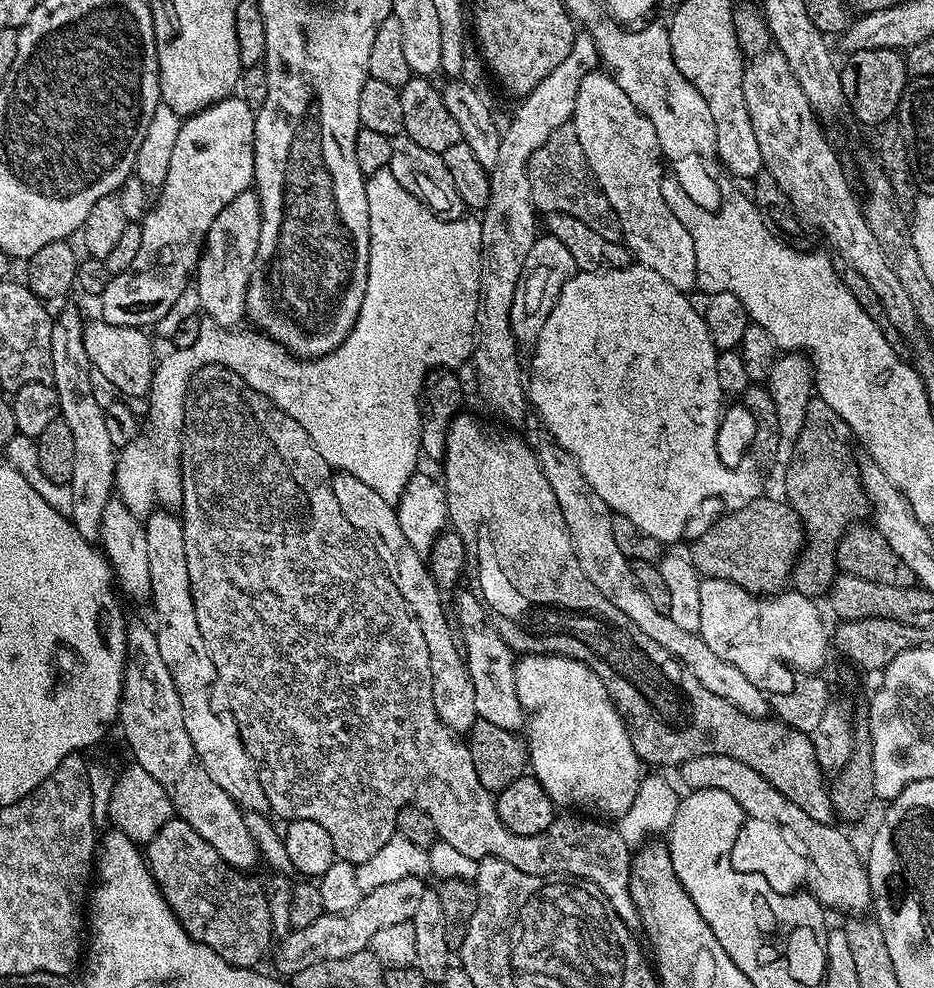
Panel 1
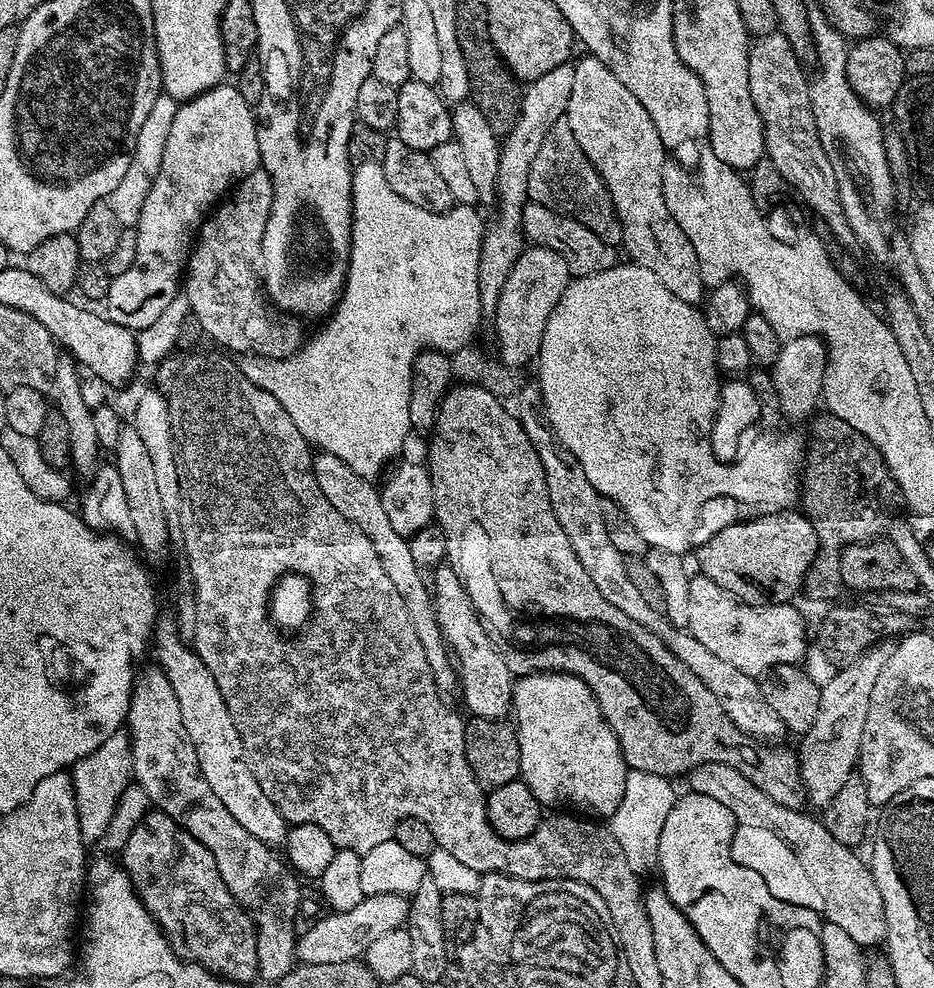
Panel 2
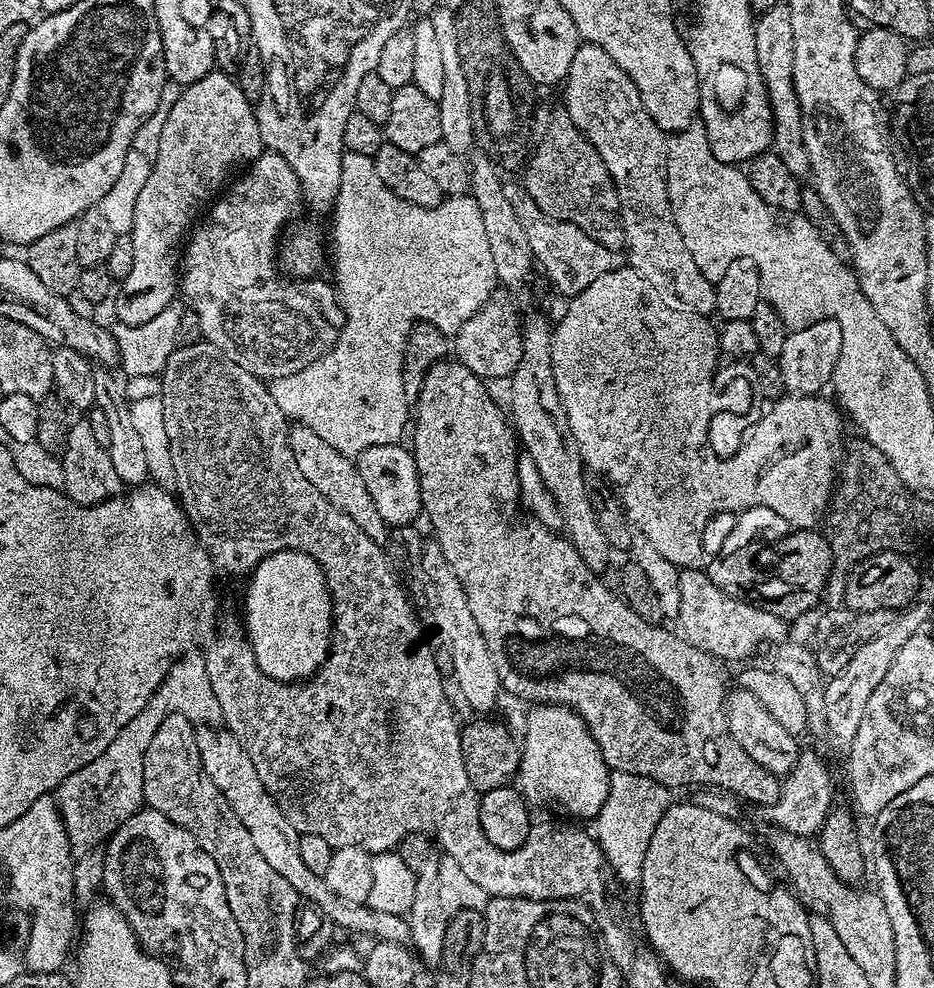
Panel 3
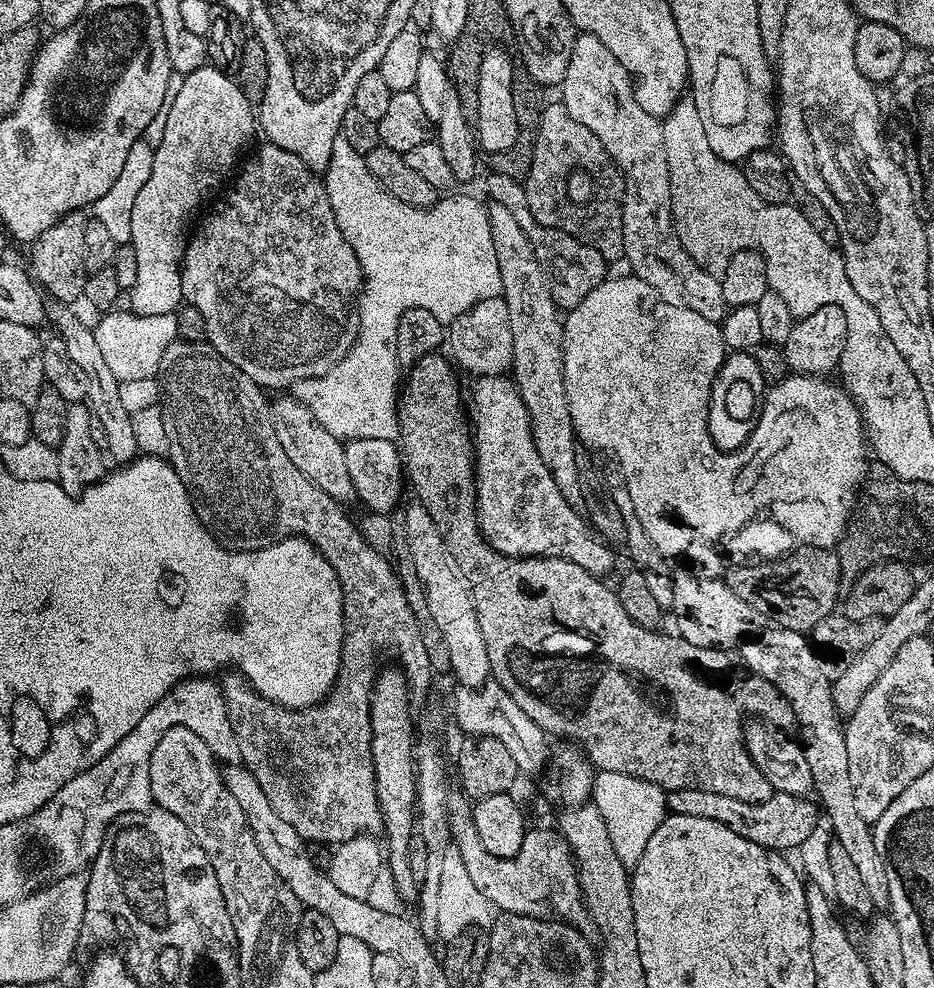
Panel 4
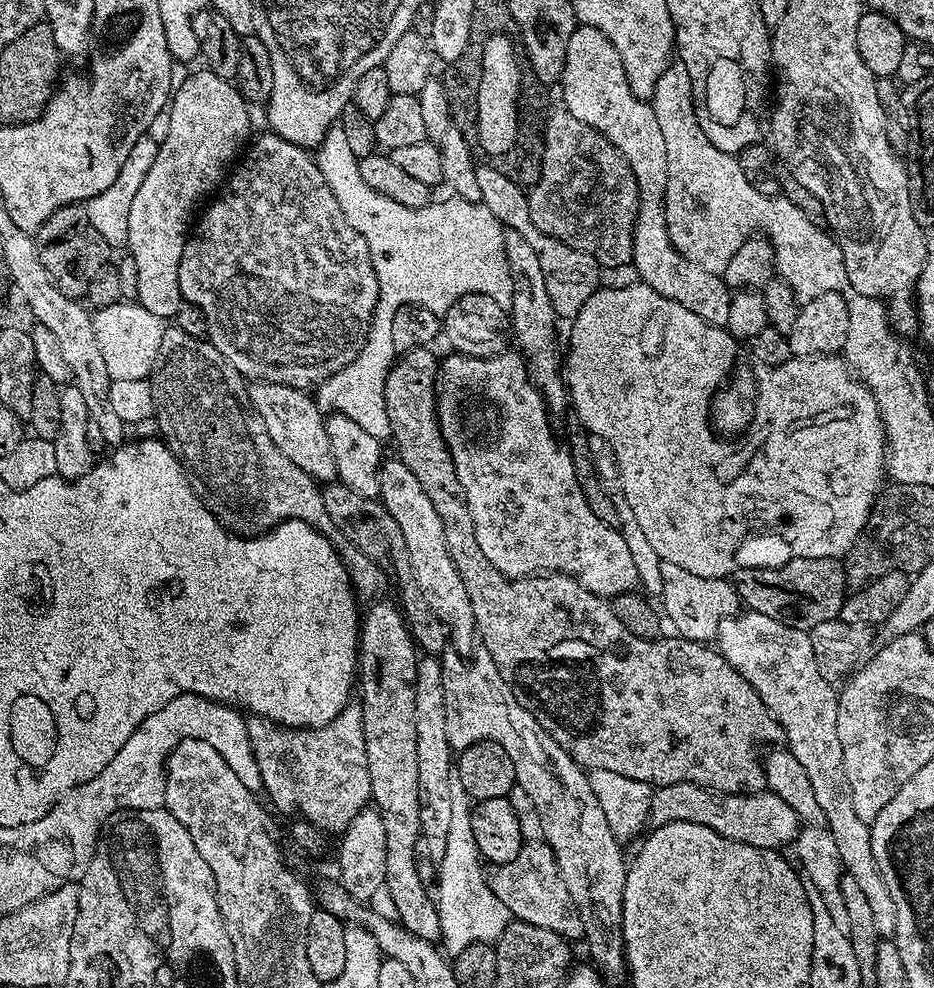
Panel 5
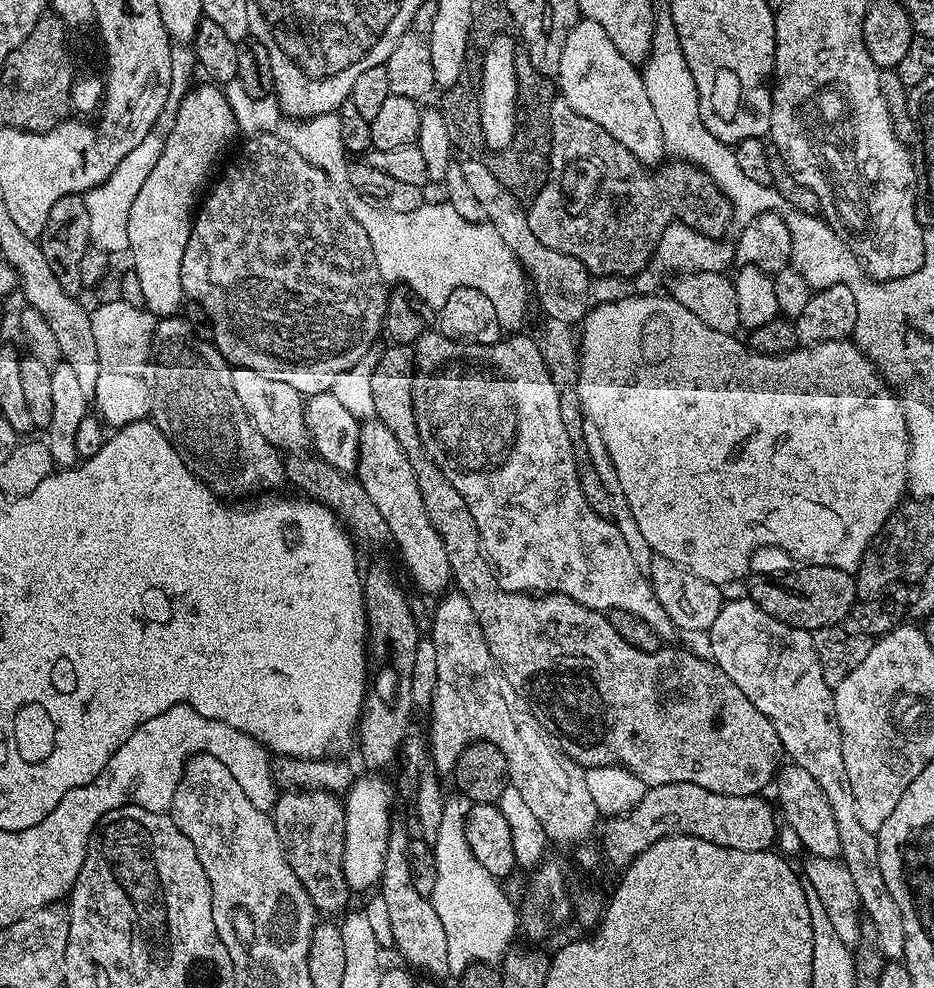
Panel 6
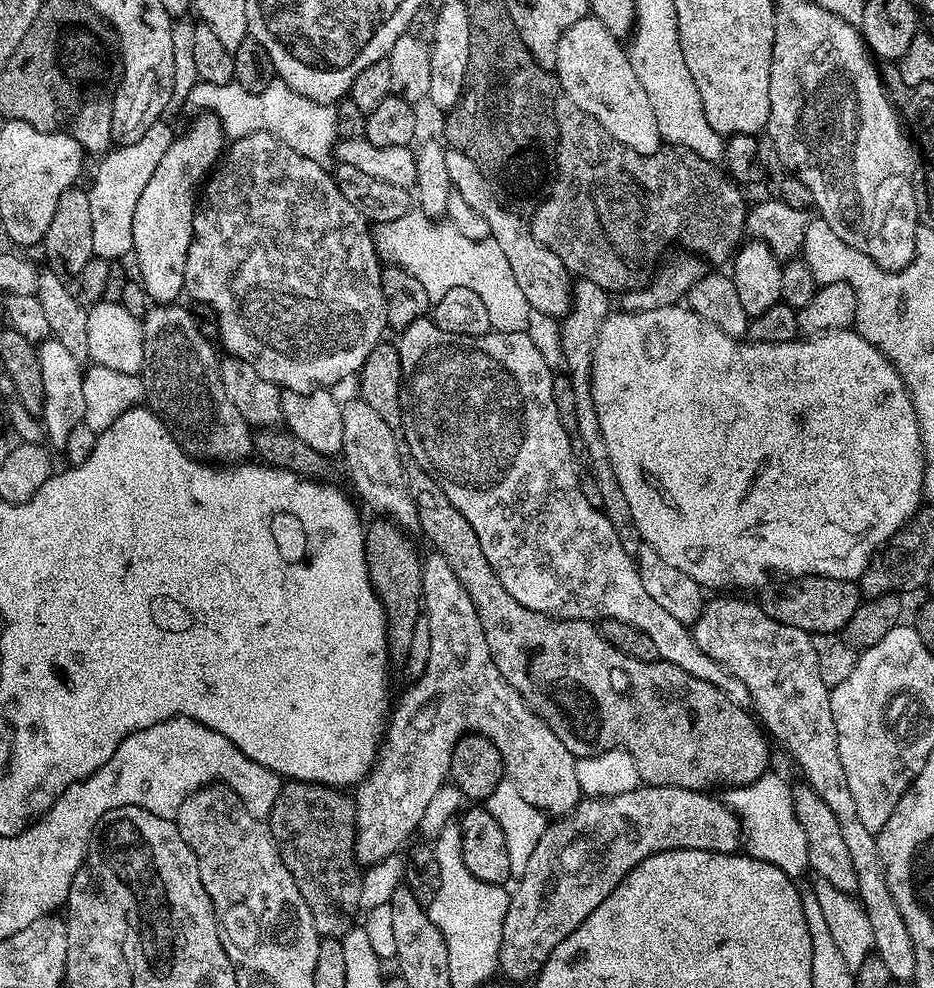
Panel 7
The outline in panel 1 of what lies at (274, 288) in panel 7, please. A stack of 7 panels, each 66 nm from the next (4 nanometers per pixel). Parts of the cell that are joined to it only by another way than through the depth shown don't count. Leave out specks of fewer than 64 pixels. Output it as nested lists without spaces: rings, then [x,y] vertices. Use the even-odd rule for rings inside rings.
[[[249,190],[238,194],[238,198],[234,198],[234,202],[229,202],[228,205],[222,206],[222,210],[218,210],[218,218],[214,218],[208,236],[204,239],[204,251],[200,254],[200,261],[196,263],[194,286],[198,290],[203,315],[211,323],[220,325],[221,328],[235,329],[237,326],[243,325],[240,323],[245,323],[246,290],[248,289],[248,280],[252,276],[252,266],[256,262],[259,233],[260,198],[255,191]]]

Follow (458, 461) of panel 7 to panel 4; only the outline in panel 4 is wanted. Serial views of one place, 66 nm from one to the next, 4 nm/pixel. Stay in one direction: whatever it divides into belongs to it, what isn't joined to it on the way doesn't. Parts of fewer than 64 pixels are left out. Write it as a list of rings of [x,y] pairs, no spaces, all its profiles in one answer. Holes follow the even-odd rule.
[[[507,375],[502,376],[482,376],[471,381],[472,393],[467,393],[466,408],[470,413],[470,432],[474,437],[474,479],[476,481],[476,520],[480,523],[480,533],[484,535],[484,539],[492,545],[492,549],[500,552],[503,556],[513,558],[523,558],[526,556],[561,556],[570,562],[574,562],[578,566],[582,566],[582,570],[586,570],[592,576],[601,578],[607,577],[607,572],[612,568],[612,552],[613,545],[603,540],[597,532],[595,532],[588,523],[587,519],[582,515],[581,509],[575,508],[573,504],[568,502],[562,496],[562,490],[558,488],[558,482],[554,482],[554,478],[546,462],[542,460],[532,437],[532,419],[526,410],[526,406],[522,402],[522,398],[518,394],[515,383]]]

